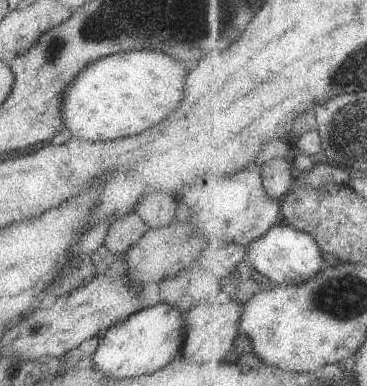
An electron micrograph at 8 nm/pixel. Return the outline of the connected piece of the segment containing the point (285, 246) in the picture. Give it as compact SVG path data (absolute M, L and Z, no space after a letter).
M277 224L249 244L245 275L265 277L275 286L301 284L327 266L326 261L323 260L323 253L320 244L311 233L297 230L291 224Z

